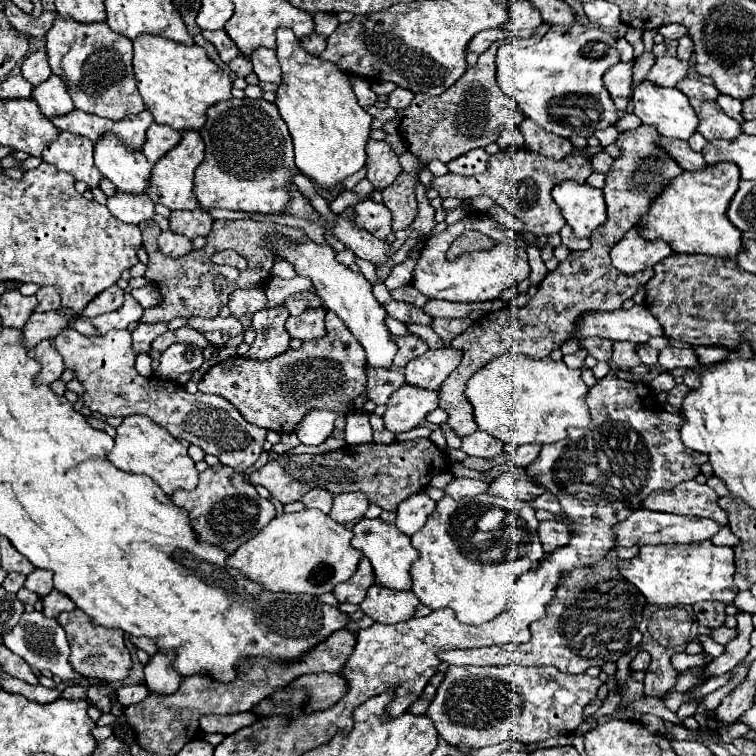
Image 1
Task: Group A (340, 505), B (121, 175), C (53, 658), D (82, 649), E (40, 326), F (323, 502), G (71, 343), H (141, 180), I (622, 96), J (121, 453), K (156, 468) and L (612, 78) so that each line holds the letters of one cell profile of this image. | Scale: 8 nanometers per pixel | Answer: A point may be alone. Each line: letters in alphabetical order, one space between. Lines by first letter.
A
B H
C
D
E
F
G
I L
J K

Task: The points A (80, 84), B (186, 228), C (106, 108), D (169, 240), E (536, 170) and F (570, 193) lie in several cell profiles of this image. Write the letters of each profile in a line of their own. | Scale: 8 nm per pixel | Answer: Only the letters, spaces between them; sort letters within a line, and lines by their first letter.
A C
B
D
E
F

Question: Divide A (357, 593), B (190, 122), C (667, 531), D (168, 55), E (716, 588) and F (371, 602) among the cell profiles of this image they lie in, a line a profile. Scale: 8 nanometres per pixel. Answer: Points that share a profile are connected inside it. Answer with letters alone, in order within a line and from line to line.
A
B D
C
E
F

